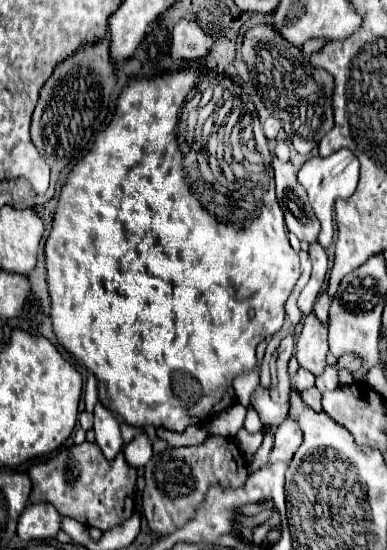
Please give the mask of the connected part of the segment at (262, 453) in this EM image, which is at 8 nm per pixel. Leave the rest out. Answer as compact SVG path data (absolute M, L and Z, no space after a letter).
M267 426L267 433L265 433L263 443L257 451L254 460L248 464L248 475L251 475L251 473L254 473L257 469L260 469L265 463L267 463L274 442L273 434L271 427Z

